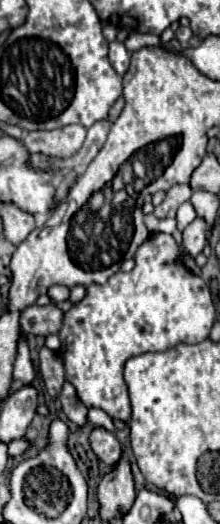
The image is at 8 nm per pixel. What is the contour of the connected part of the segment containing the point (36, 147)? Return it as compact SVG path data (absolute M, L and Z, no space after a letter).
M66 125L52 131L30 131L22 143L30 153L44 153L50 157L72 157L84 143L86 129L82 125Z

